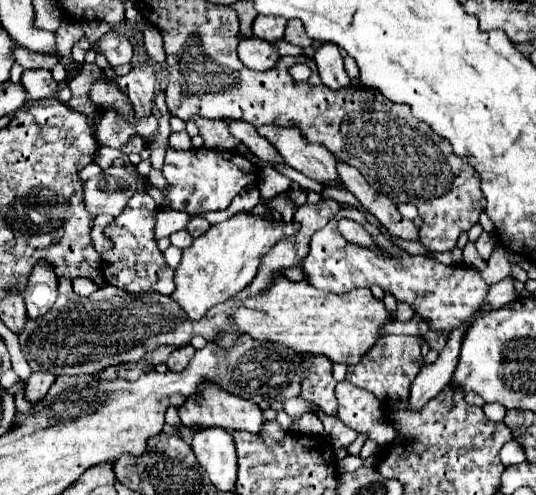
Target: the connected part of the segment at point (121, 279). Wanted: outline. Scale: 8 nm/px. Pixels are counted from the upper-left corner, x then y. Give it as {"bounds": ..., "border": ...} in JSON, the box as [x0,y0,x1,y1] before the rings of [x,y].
{"bounds":[101,193,175,295],"border":[[[135,193],[125,211],[105,227],[103,233],[113,243],[113,247],[101,255],[101,271],[111,285],[129,293],[155,291],[161,295],[171,295],[175,291],[173,269],[167,265],[163,253],[159,251],[153,233],[157,211],[157,203],[147,193]]]}

